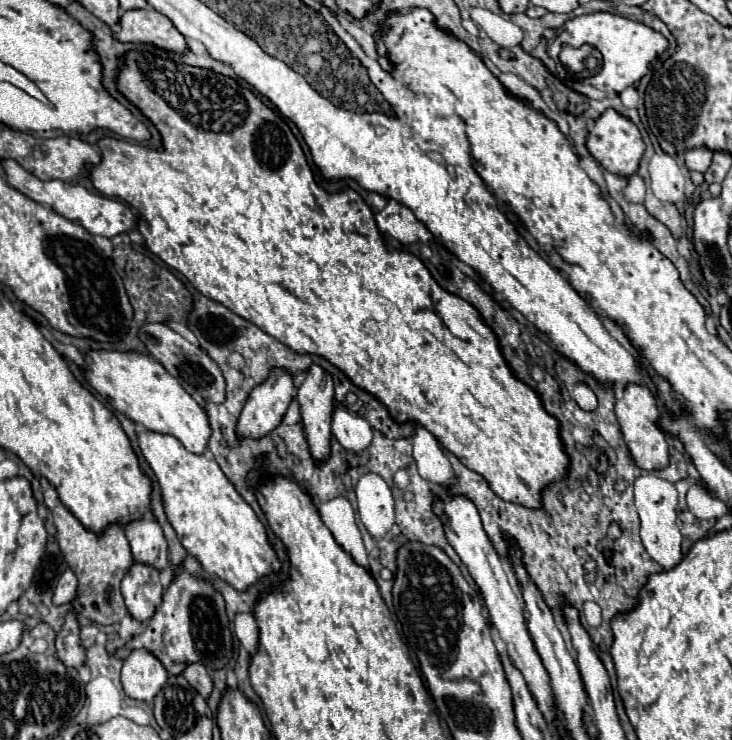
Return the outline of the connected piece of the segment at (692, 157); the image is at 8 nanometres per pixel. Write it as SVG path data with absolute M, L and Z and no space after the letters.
M690 149L690 151L686 151L686 167L690 171L706 173L706 169L712 163L712 155L714 153L708 151L708 149Z

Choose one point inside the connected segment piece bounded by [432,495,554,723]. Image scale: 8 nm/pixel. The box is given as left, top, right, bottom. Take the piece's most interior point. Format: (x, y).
(462, 524)

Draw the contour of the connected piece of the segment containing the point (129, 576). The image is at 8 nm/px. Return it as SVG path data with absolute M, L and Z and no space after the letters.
M134 561L122 579L122 595L128 613L140 623L148 621L162 603L162 593L164 589L158 581L158 571L152 565Z

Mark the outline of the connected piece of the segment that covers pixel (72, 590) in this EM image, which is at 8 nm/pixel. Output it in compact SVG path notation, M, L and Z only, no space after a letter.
M66 569L60 579L58 579L58 587L54 591L54 603L62 605L62 603L70 603L76 595L76 587L78 587L78 579L74 575L72 569Z

